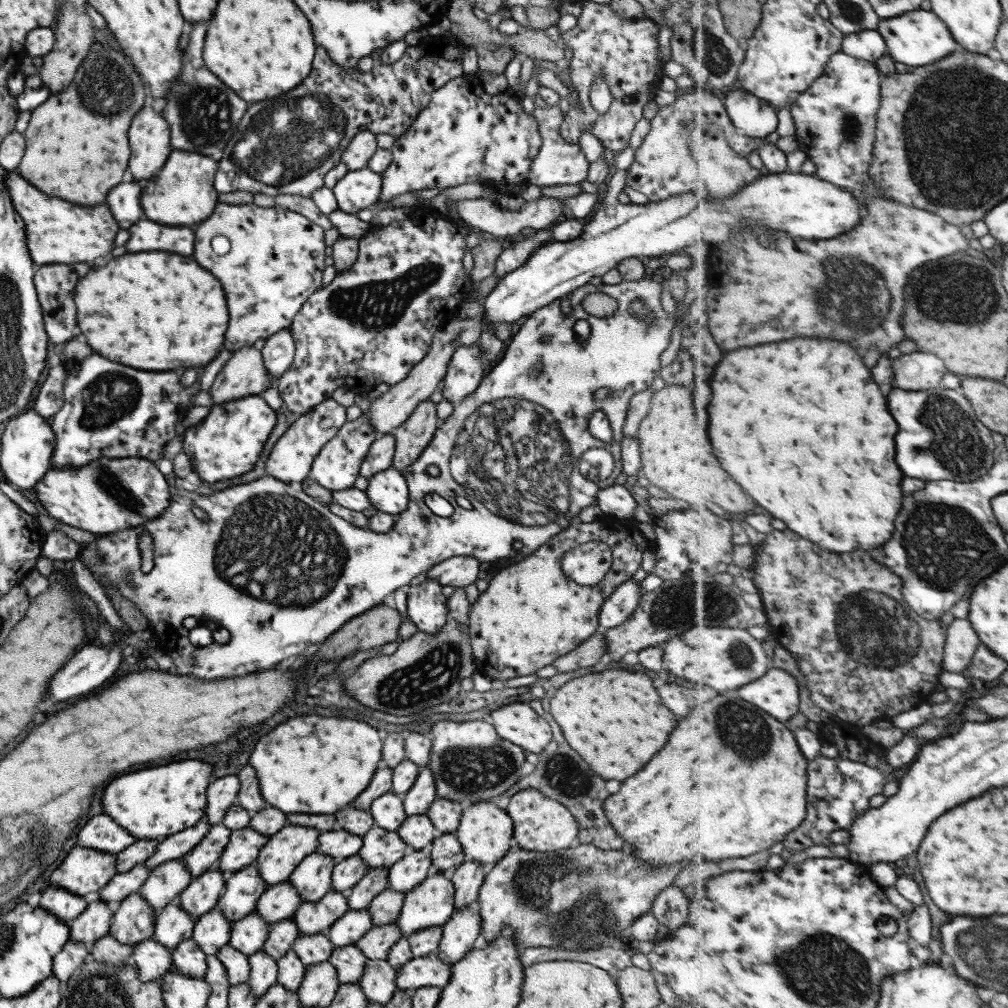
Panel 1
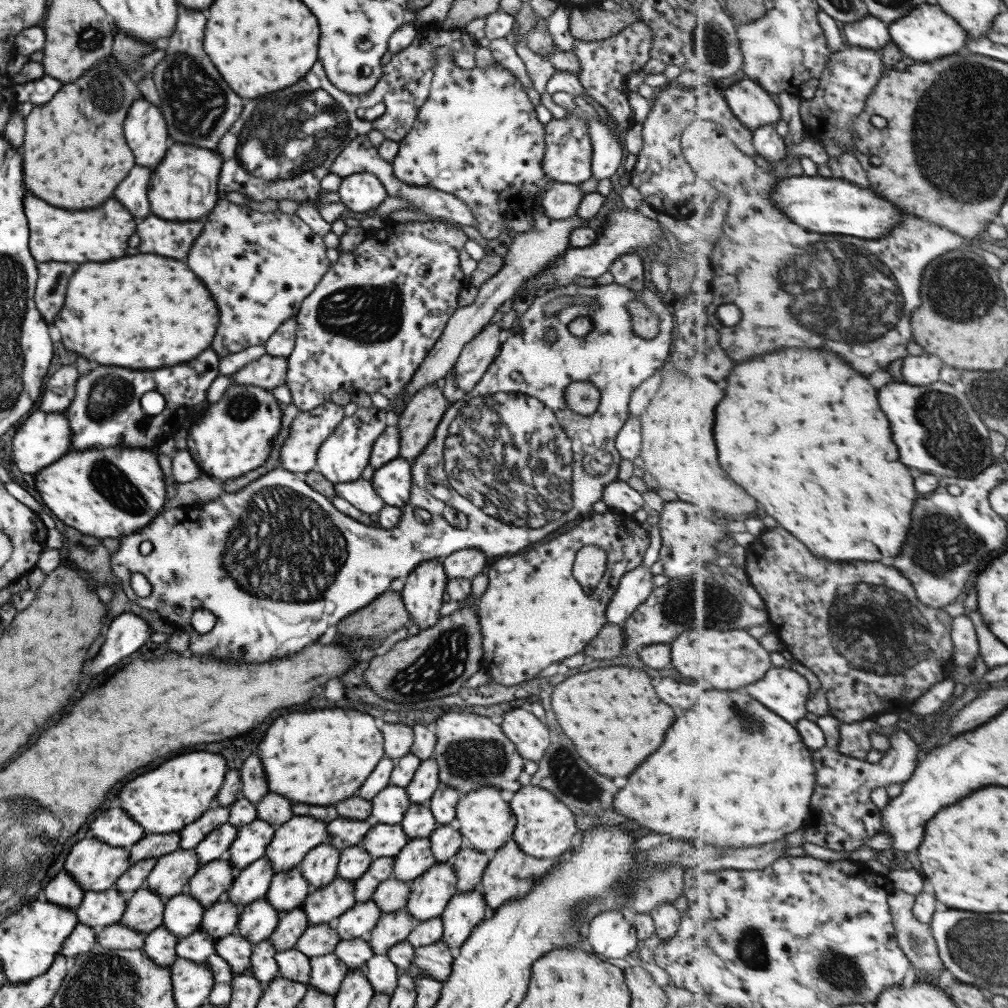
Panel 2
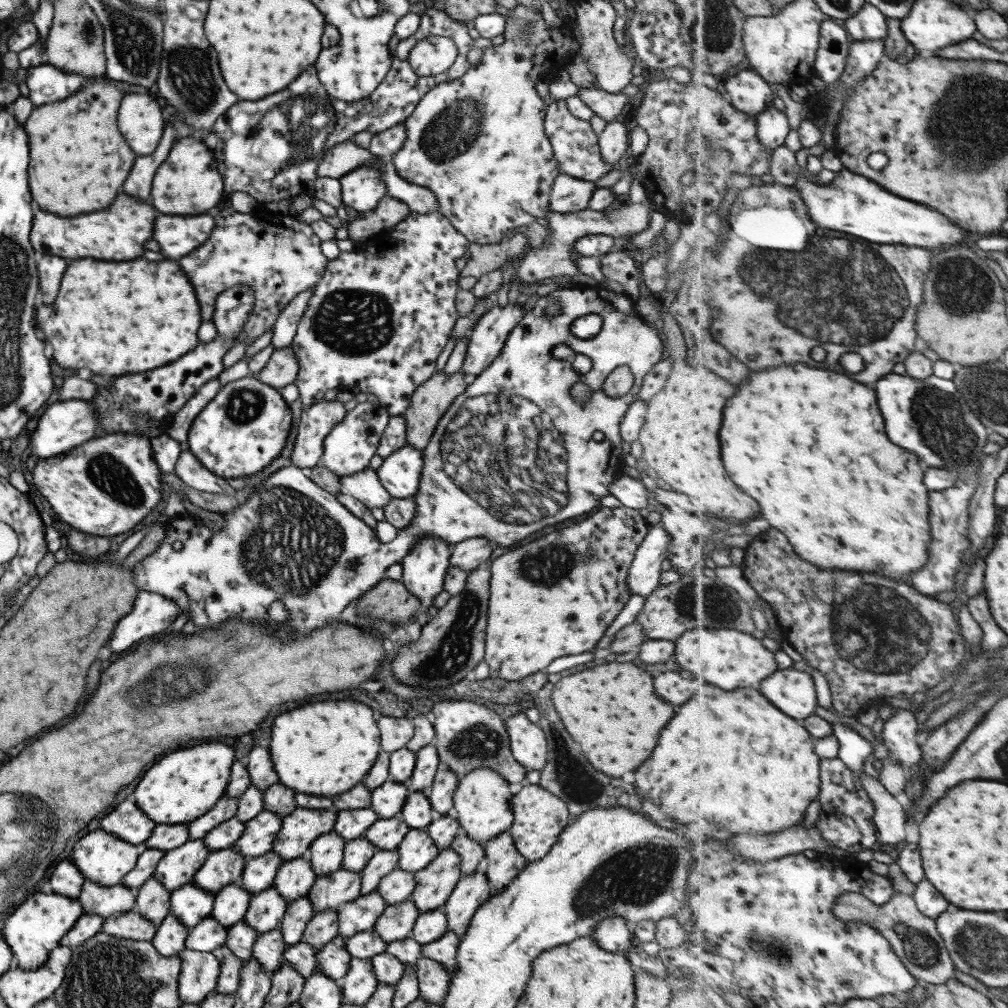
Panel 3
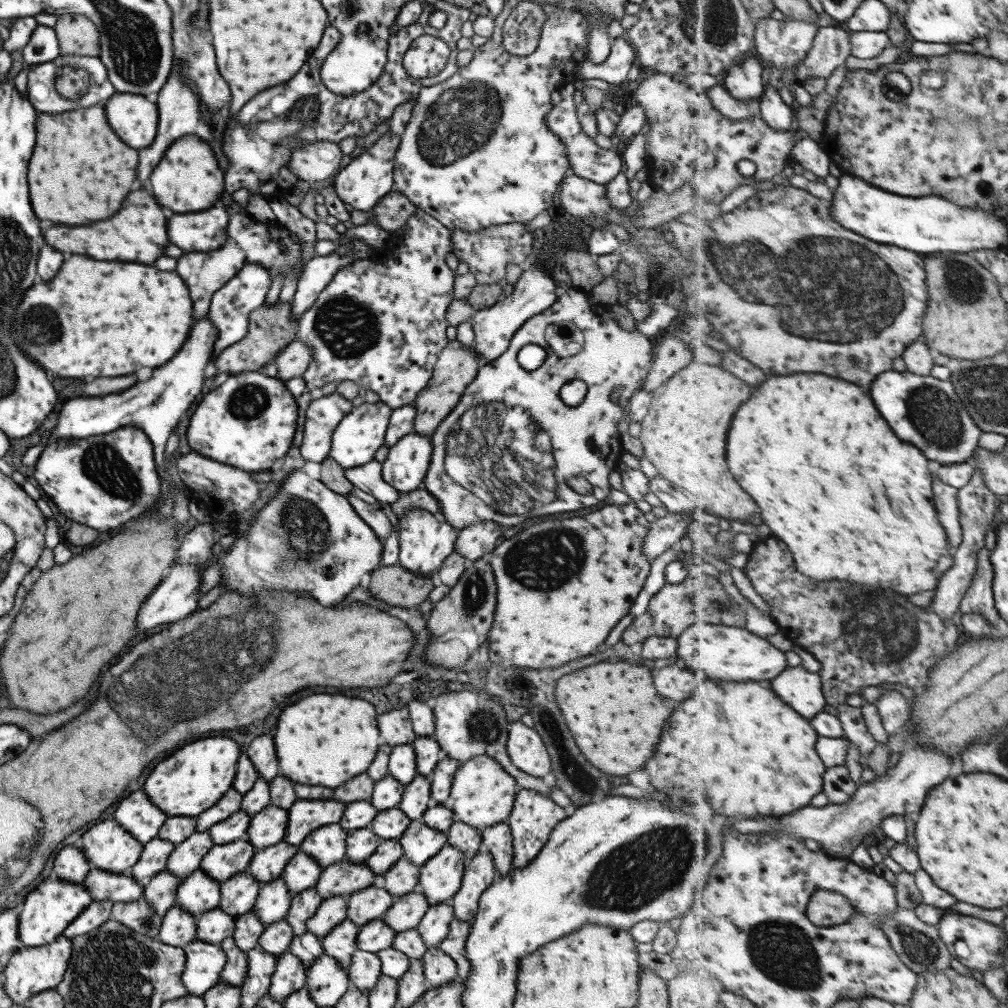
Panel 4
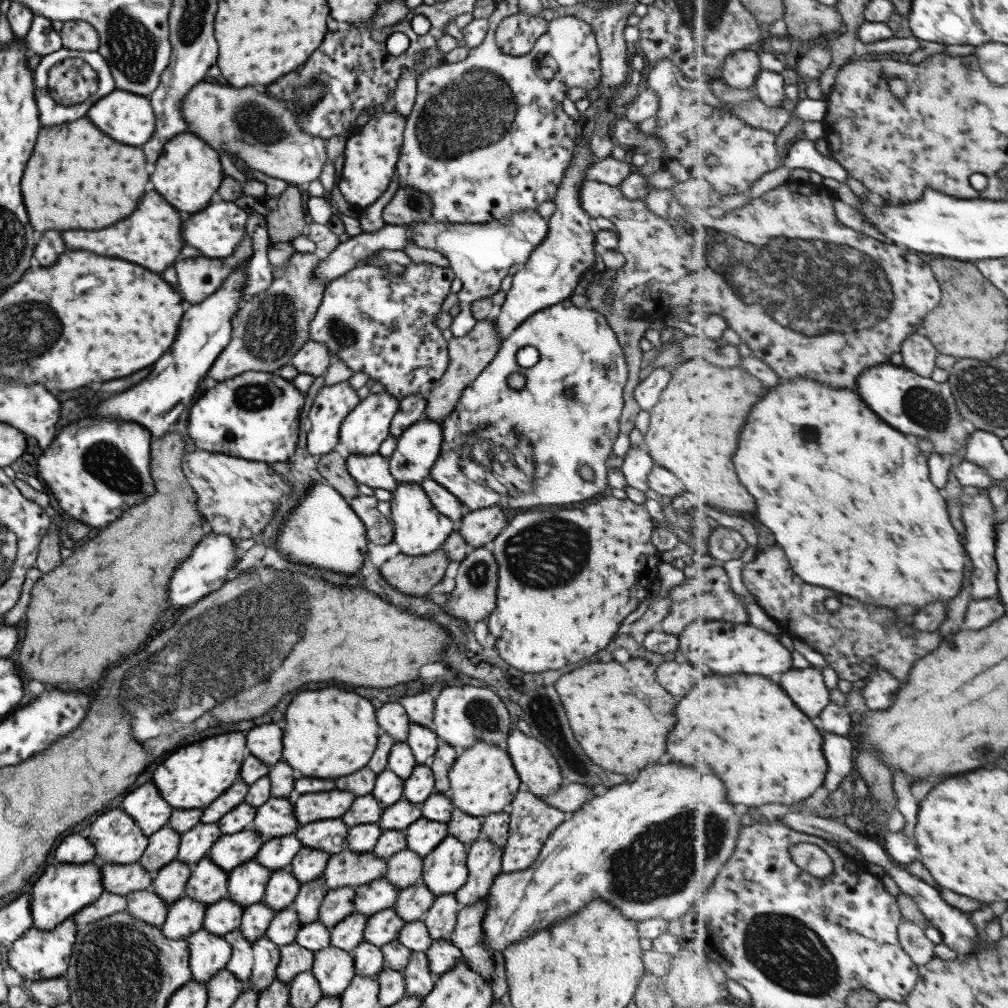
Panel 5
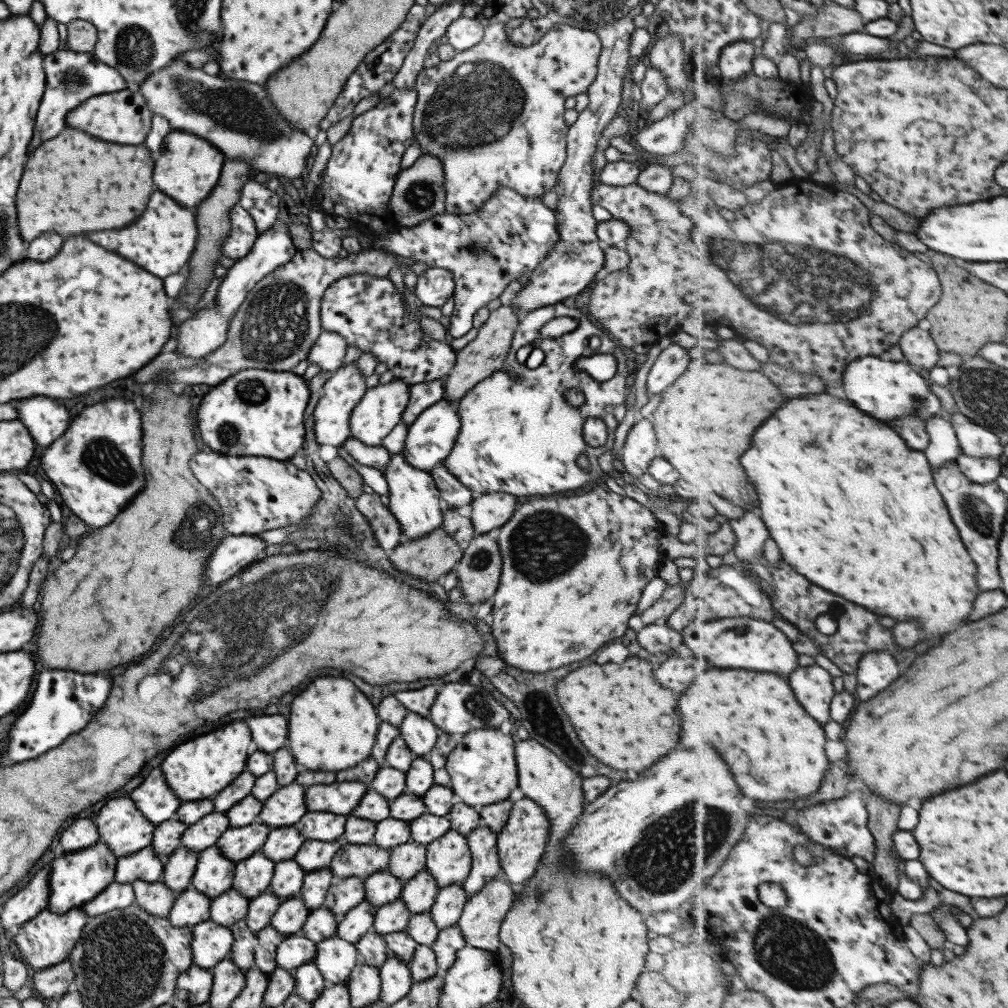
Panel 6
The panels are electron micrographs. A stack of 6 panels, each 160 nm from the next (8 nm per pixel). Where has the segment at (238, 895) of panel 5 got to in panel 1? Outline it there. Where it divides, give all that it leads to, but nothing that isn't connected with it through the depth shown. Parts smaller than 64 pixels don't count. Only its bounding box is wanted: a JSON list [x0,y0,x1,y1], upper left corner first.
[190,910,230,956]

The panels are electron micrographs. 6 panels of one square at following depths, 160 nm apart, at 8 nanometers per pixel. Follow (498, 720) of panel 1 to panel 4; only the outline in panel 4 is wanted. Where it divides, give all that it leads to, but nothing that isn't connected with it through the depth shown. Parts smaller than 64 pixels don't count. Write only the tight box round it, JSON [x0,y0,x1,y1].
[506,717,551,778]

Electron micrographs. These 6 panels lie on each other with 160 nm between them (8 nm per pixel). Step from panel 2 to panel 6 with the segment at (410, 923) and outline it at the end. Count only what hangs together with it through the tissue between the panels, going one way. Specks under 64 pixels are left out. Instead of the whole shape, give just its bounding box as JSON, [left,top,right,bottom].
[400,869,438,915]

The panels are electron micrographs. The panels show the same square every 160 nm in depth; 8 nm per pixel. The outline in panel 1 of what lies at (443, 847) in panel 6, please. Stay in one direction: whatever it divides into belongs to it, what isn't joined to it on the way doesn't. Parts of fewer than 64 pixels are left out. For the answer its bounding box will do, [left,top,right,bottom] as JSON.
[395,871,454,935]

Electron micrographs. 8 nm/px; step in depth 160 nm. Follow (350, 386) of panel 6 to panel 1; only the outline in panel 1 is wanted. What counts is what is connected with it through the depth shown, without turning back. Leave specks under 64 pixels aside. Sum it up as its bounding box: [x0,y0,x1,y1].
[265,399,345,483]

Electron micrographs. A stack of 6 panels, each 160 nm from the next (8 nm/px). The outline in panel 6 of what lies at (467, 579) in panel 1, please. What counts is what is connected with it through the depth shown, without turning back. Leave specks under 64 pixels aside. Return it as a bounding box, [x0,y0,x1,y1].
[468,493,520,534]

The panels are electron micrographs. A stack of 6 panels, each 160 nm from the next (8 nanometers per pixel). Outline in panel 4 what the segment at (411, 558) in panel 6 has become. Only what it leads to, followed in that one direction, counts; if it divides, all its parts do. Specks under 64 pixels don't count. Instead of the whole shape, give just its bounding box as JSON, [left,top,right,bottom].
[369,565,436,609]

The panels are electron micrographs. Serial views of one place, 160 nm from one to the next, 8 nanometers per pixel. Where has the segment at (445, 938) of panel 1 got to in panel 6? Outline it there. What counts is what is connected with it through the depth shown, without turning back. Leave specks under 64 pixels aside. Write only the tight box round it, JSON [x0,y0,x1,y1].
[459,824,500,898]

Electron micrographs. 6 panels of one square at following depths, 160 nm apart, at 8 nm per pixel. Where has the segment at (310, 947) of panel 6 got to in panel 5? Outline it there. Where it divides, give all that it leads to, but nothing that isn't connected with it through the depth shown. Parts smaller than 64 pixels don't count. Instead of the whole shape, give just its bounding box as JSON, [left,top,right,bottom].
[275,941,313,983]

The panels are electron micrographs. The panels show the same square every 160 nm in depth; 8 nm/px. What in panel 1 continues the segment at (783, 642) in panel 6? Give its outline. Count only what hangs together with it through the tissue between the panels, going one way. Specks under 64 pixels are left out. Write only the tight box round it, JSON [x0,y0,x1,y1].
[663,626,773,692]

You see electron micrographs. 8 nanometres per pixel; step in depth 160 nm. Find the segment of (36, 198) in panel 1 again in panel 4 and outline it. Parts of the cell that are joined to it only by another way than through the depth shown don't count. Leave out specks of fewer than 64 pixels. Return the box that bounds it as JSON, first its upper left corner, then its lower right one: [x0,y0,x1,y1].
[45,188,167,264]

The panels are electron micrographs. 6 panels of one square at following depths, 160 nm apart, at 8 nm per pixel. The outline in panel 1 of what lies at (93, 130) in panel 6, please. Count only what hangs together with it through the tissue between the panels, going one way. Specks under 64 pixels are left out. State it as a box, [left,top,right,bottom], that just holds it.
[127,106,172,180]

